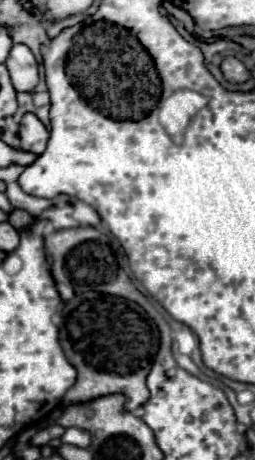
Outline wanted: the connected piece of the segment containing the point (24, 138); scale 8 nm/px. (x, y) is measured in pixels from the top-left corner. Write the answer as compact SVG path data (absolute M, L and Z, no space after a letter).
M24 114L22 122L20 122L20 142L22 142L22 150L30 150L32 154L40 156L46 150L48 144L48 130L44 128L44 124L34 116L34 114Z

